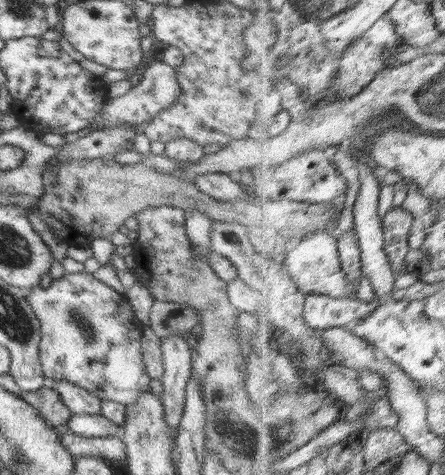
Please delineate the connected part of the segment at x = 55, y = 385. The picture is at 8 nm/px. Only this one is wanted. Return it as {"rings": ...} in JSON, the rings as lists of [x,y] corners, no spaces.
{"rings":[[[64,379],[47,382],[50,388],[59,396],[61,403],[75,415],[100,415],[101,400],[97,399],[84,387],[69,383]]]}

